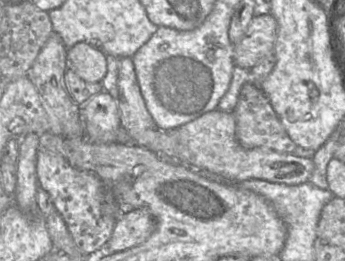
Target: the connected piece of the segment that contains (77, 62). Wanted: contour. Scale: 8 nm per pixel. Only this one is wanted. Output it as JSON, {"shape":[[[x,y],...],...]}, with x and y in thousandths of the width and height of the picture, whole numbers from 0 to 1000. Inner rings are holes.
{"shape":[[[229,161],[194,188],[194,261],[258,318],[293,314],[310,276],[307,207],[252,161]]]}

